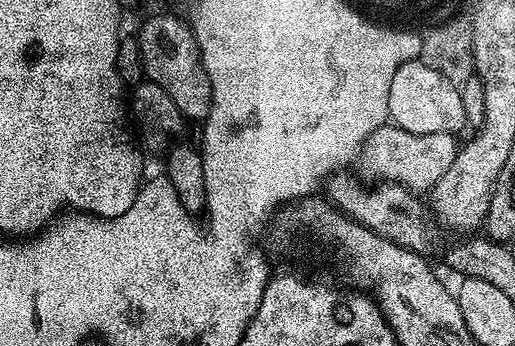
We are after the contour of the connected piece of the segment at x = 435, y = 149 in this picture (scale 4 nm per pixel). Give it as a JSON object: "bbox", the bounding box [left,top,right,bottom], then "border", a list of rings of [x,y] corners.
{"bbox":[357,122,460,194],"border":[[[388,122],[383,127],[373,130],[367,140],[363,141],[363,149],[359,151],[357,164],[363,167],[362,175],[368,181],[400,184],[413,193],[427,194],[437,182],[437,178],[441,178],[441,174],[449,170],[449,165],[459,153],[460,147],[460,141],[453,133],[435,131],[410,133],[409,130],[403,130]]]}

